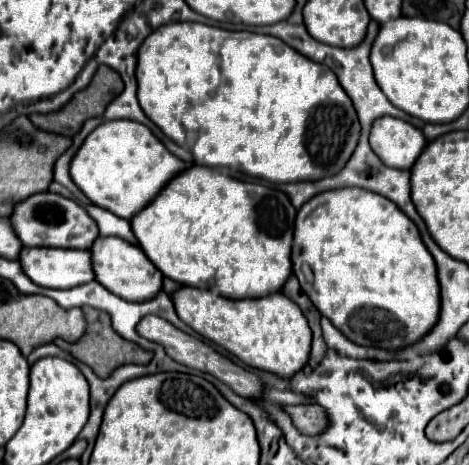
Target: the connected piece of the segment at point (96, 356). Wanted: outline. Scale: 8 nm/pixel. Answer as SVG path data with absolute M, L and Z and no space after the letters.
M84 306L82 310L84 310L86 322L88 322L86 334L84 334L78 342L74 342L74 344L66 344L64 340L60 340L60 342L56 342L56 344L58 344L60 348L68 350L68 352L70 352L74 358L78 358L80 362L88 364L98 376L106 378L106 376L110 376L110 374L112 374L118 366L122 366L122 364L148 364L148 362L152 360L152 352L140 348L138 344L134 344L134 342L130 342L130 340L124 340L122 336L118 336L118 334L114 332L114 328L112 328L112 324L110 324L108 312L98 310L98 308L92 308L92 306Z

